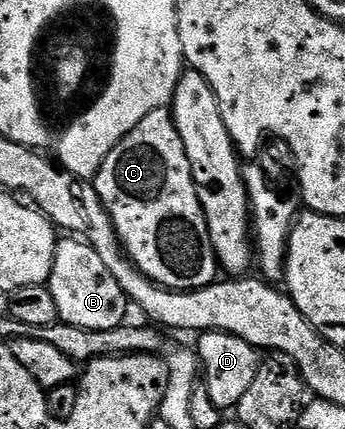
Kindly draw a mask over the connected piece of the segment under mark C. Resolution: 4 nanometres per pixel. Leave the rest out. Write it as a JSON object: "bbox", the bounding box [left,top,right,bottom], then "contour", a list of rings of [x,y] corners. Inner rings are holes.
{"bbox":[93,106,216,291],"contour":[[[170,106],[153,109],[130,131],[105,157],[93,182],[119,240],[143,275],[172,291],[196,291],[216,282],[211,234]]]}

